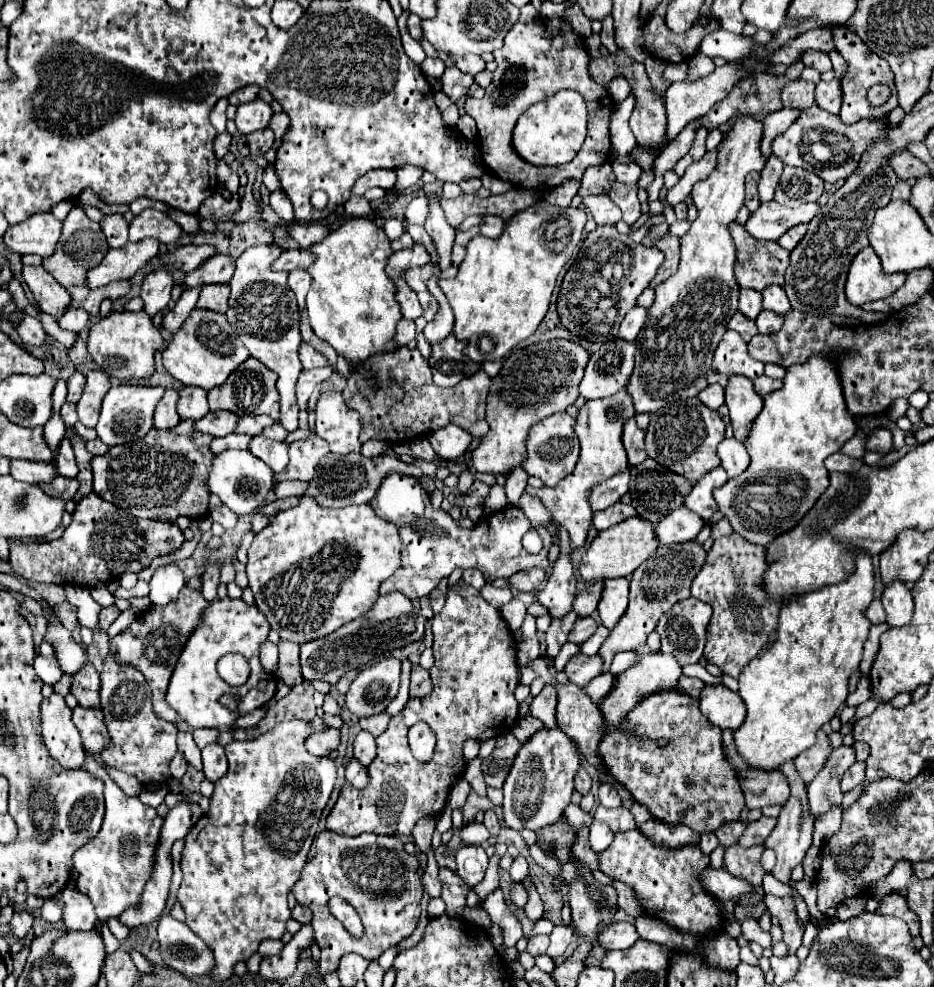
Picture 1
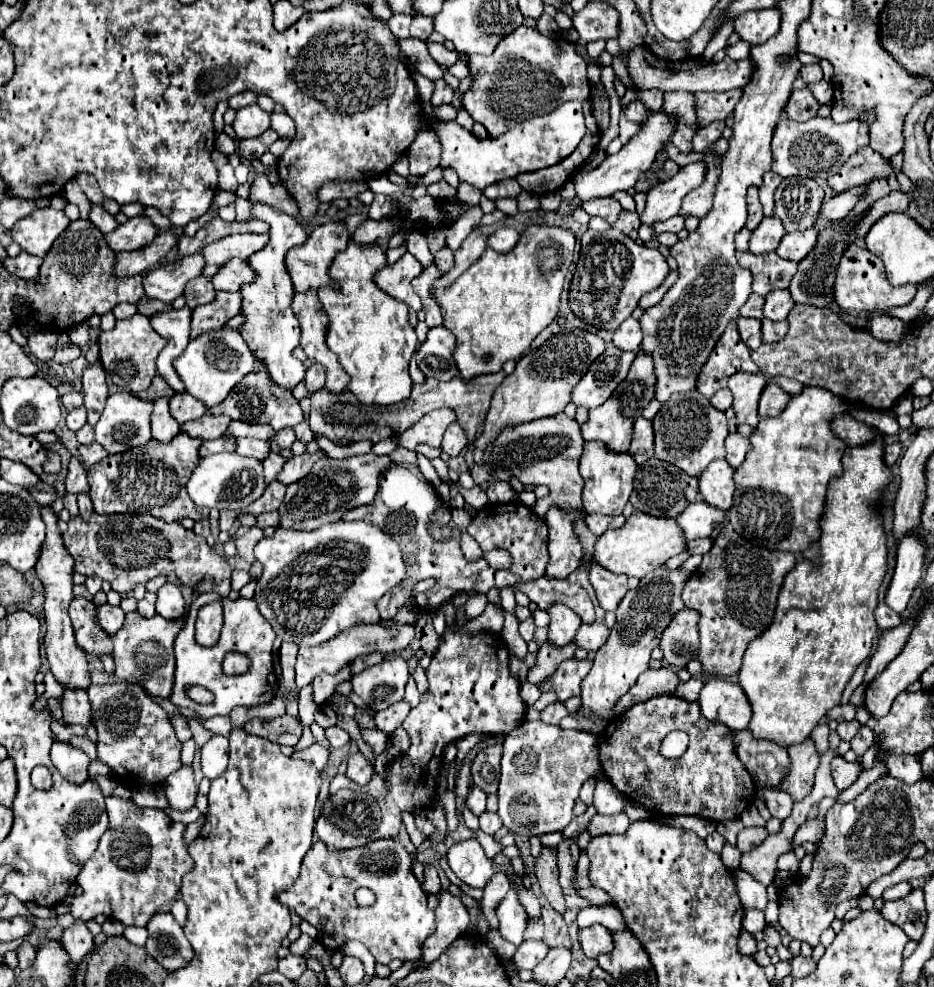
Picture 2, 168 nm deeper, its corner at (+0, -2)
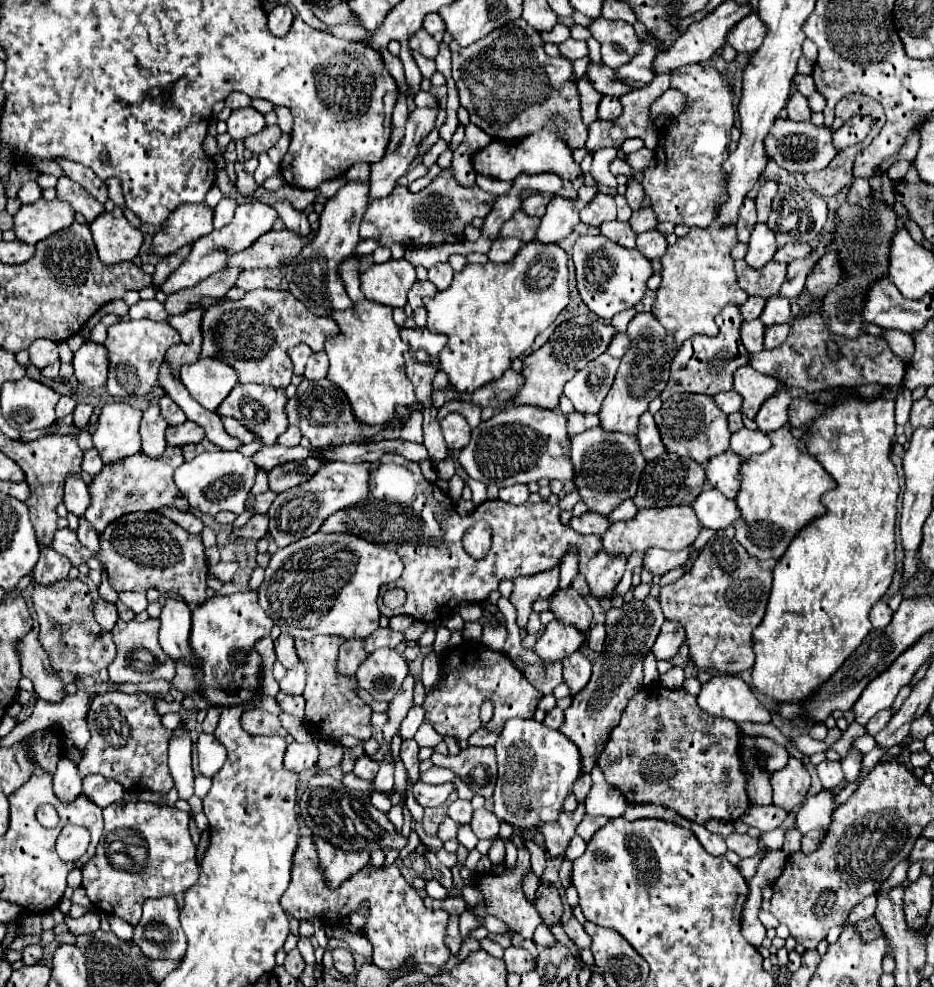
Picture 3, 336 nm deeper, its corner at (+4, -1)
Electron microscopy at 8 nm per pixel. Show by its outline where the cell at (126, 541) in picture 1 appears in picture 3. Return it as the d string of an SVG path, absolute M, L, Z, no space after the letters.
M136 511L122 515L112 521L100 535L100 551L92 553L80 545L72 529L58 529L54 535L54 549L66 555L72 565L82 565L90 557L96 557L108 571L110 585L114 591L148 591L156 587L160 593L174 591L188 603L204 603L206 595L206 575L208 565L204 559L204 545L200 535L186 533L172 519L158 511Z

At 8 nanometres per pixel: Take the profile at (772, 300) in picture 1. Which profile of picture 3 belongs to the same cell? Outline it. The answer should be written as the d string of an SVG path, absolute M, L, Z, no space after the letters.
M774 295L770 299L766 299L764 311L760 315L760 321L768 327L768 325L776 325L776 323L788 323L792 319L790 313L790 301L782 295Z

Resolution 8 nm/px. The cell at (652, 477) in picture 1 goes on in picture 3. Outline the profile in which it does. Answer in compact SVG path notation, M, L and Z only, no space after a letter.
M664 453L652 461L646 463L638 491L634 497L634 503L638 509L650 509L650 507L672 507L672 505L690 505L706 487L704 467L688 457L676 457L672 453Z

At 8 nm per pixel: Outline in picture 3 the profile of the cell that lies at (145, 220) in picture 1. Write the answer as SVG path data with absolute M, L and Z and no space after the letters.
M122 209L102 213L90 225L92 237L102 263L112 265L118 261L132 261L142 245L140 229L132 227L122 215Z

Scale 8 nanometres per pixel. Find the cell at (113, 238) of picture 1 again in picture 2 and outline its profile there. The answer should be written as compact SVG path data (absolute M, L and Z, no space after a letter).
M92 204L92 208L90 208L90 212L88 212L88 220L90 220L96 228L100 228L104 234L118 228L118 222L114 220L114 216L108 214L106 210L100 210L100 206L94 206L94 204Z

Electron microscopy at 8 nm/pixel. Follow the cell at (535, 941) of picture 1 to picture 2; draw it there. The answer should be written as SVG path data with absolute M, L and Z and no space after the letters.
M526 940L518 946L516 954L512 956L512 962L518 968L526 968L532 970L536 964L540 964L548 954L548 946L544 942L534 942L534 940Z

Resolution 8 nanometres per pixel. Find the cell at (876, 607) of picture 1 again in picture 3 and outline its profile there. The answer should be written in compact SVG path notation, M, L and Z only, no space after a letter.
M878 601L874 607L872 607L872 611L870 611L870 621L872 621L872 625L878 629L882 629L882 627L886 627L890 621L892 621L892 609L884 603L884 601Z

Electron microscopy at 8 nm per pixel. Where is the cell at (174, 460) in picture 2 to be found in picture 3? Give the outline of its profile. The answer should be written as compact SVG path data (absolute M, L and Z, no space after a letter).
M166 447L164 455L156 459L148 457L146 453L136 453L122 461L104 465L102 471L94 475L92 483L88 485L92 505L86 509L84 517L100 533L116 517L122 517L124 513L132 513L132 511L158 511L162 507L174 507L182 513L190 511L186 497L176 489L172 479L176 467L182 463L184 463L182 447Z

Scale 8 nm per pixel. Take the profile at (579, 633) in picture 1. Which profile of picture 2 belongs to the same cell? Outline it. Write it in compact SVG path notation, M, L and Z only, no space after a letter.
M582 624L576 634L576 644L586 650L598 650L608 640L610 630L604 624Z

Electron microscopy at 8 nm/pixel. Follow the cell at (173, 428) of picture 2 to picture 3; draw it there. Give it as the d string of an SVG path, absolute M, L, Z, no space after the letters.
M152 405L144 411L142 423L140 423L140 435L142 435L142 451L150 457L160 457L166 449L166 427L168 423L160 415L160 407Z

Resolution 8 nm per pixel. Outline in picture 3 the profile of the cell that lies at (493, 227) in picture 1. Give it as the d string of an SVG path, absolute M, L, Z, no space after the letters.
M498 237L492 241L488 259L494 263L508 263L520 249L522 241L518 237Z

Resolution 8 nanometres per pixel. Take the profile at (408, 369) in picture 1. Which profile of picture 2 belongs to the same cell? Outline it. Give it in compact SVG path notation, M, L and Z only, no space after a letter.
M506 372L478 376L470 382L464 382L460 376L452 378L450 382L440 382L436 378L426 378L424 384L414 384L412 396L406 402L398 402L396 406L386 406L386 408L366 406L366 404L358 402L356 396L352 396L350 392L340 394L338 396L340 400L336 398L334 406L330 406L330 394L326 392L326 388L320 388L320 390L310 394L312 410L308 414L308 422L310 422L310 430L314 432L314 436L326 436L334 444L338 444L338 442L354 444L354 442L360 442L360 440L370 440L372 444L376 444L378 440L398 438L398 434L406 432L410 426L414 426L424 414L448 406L456 412L458 424L466 430L468 438L472 440L476 436L478 424L482 424L486 420L492 394L496 392L496 388L500 386L500 382L504 378L506 378Z

